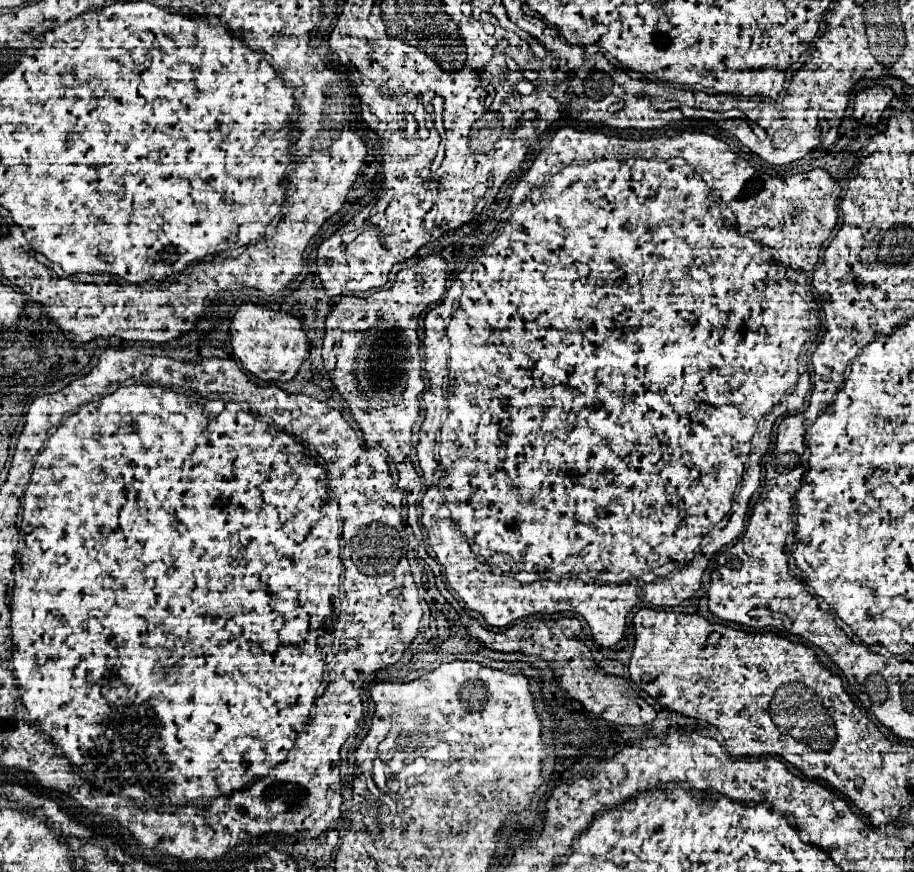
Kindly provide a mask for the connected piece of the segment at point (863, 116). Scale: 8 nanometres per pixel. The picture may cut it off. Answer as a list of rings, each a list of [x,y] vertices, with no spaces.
[[[874,86],[858,92],[854,100],[854,120],[866,126],[876,126],[882,120],[882,112],[890,106],[892,98],[894,92],[882,86]]]

